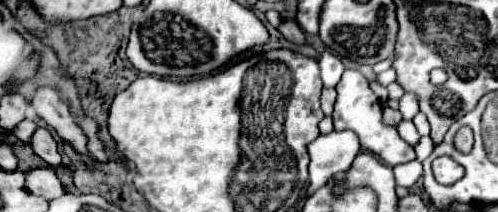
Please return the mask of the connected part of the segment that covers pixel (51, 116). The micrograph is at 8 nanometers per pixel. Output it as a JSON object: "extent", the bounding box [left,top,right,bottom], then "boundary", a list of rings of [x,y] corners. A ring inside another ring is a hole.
{"extent":[32,88,90,156],"boundary":[[[38,88],[32,100],[32,106],[40,118],[44,118],[56,132],[58,136],[68,142],[78,154],[90,156],[88,152],[88,136],[84,130],[74,122],[68,104],[58,98],[58,94],[52,88]]]}

